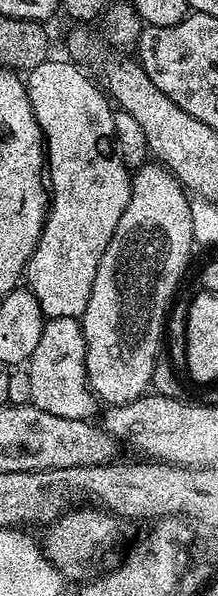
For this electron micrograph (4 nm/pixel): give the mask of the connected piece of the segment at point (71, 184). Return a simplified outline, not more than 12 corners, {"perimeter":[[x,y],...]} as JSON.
{"perimeter":[[73,61],[25,79],[48,209],[24,282],[81,319],[128,208],[114,110]]}

